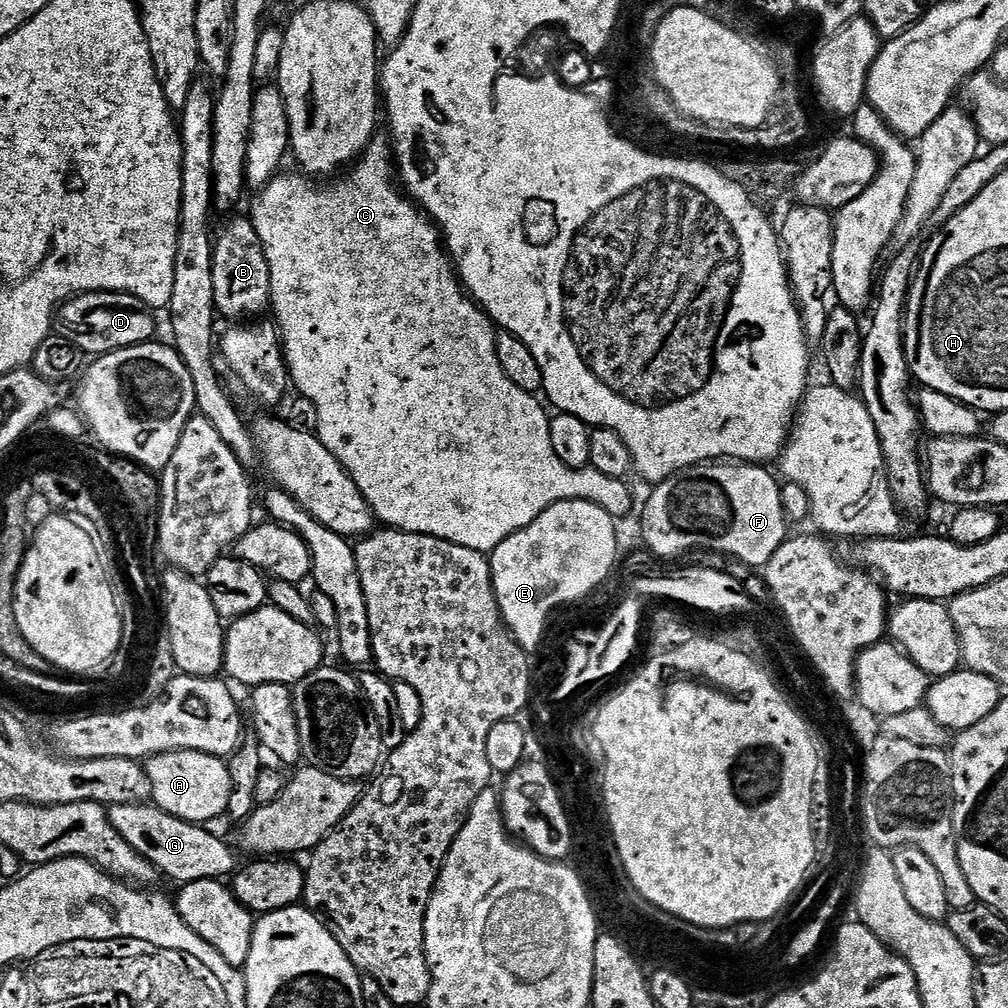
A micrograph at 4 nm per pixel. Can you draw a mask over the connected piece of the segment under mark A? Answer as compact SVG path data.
M194 750L163 752L146 761L151 803L191 824L207 825L228 810L231 794L231 776L227 763L221 757Z

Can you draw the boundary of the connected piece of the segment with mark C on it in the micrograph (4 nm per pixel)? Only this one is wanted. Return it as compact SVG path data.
M380 138L373 139L359 159L336 178L341 180L333 179L329 188L315 188L312 185L315 183L304 174L273 176L269 184L255 193L256 201L250 213L265 250L266 262L269 263L272 287L270 312L280 333L288 374L294 388L316 407L317 424L314 431L322 446L326 446L326 450L330 450L330 454L334 454L334 458L338 458L340 465L348 471L350 478L354 478L354 486L362 490L362 498L366 498L372 507L373 517L381 525L396 528L399 532L442 538L485 554L491 554L499 544L506 542L506 538L530 526L538 514L558 502L585 500L602 506L602 510L609 512L613 518L626 515L632 508L632 492L624 480L606 478L606 474L598 474L598 470L591 466L567 468L558 454L554 454L554 445L550 443L550 416L544 413L545 405L540 405L533 393L514 386L514 382L506 378L496 354L497 329L484 309L465 292L436 225L398 187L390 148L385 141L384 144Z

